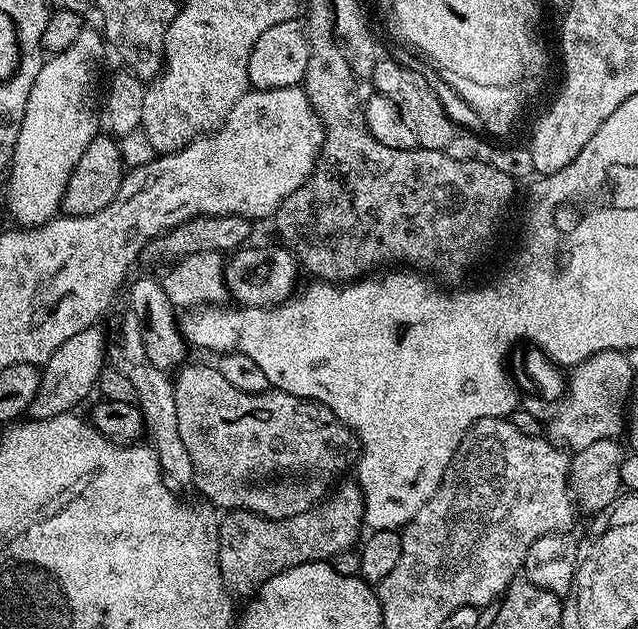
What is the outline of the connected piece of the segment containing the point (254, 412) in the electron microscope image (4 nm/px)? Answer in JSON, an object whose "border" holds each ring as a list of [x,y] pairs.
{"border":[[[180,365],[173,378],[175,399],[177,400],[177,432],[181,432],[185,452],[189,452],[189,460],[193,460],[194,489],[199,489],[207,497],[204,499],[210,505],[223,512],[248,510],[254,514],[260,514],[262,518],[292,518],[301,512],[313,509],[324,498],[328,497],[329,491],[336,485],[337,479],[335,477],[347,466],[347,453],[351,450],[351,442],[353,446],[353,431],[328,406],[322,406],[320,402],[312,402],[309,398],[298,398],[289,392],[274,388],[268,388],[260,394],[241,392],[241,388],[233,388],[233,384],[229,384],[229,380],[225,380],[225,376],[221,376],[221,372],[214,365],[187,365]]]}

